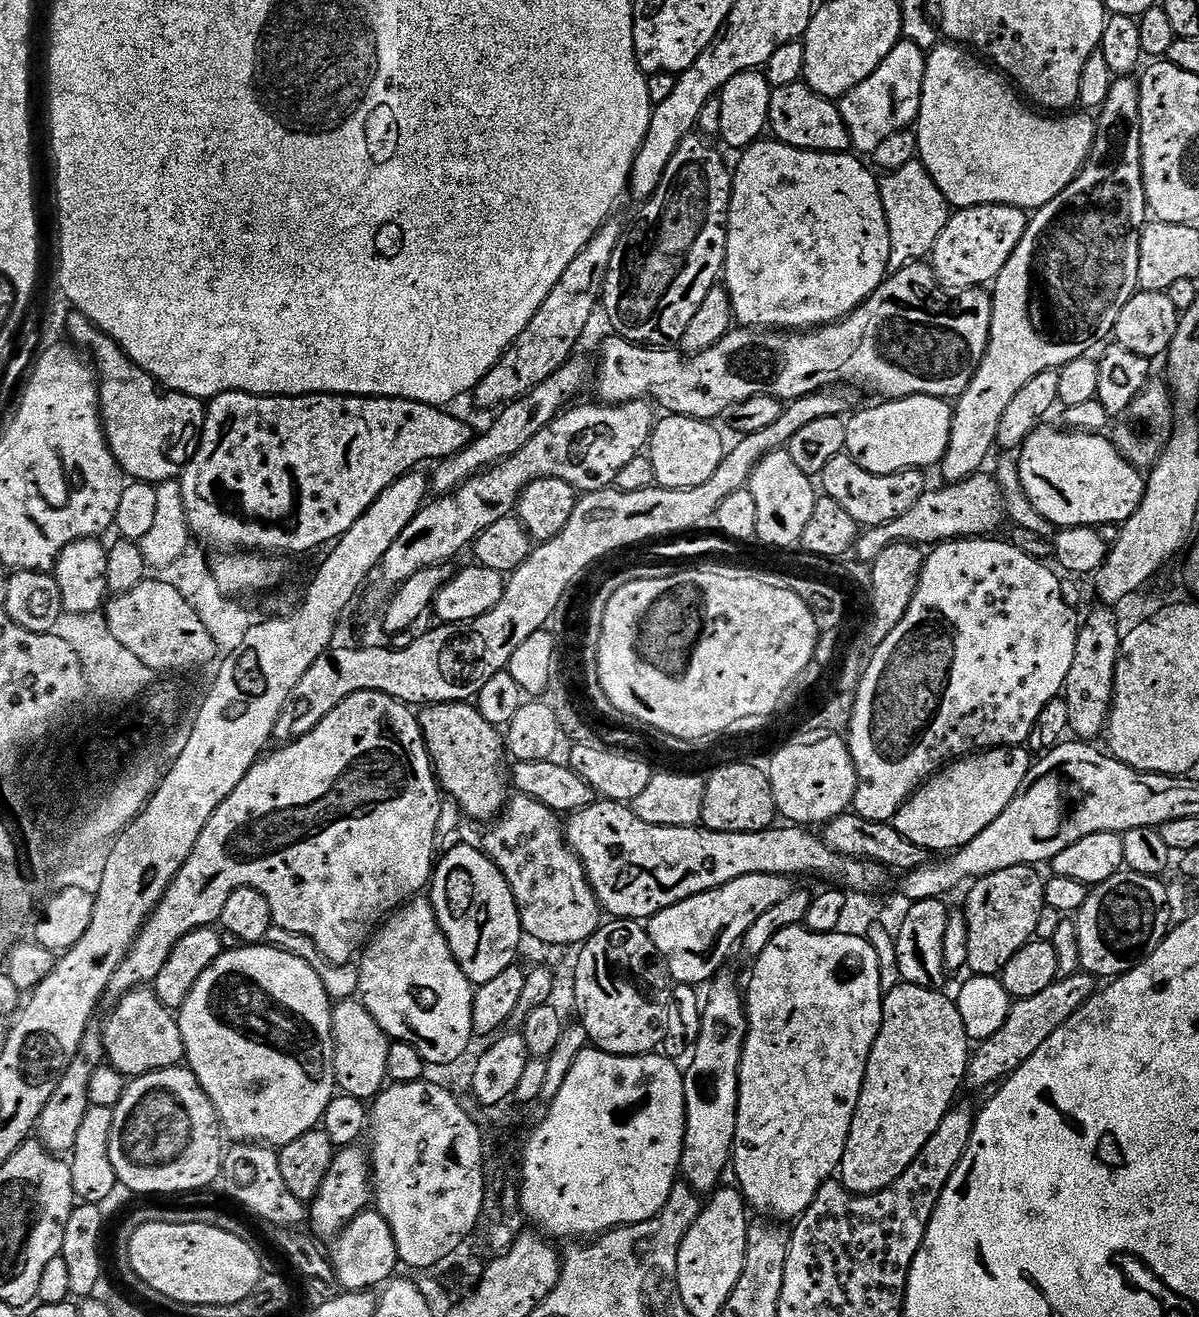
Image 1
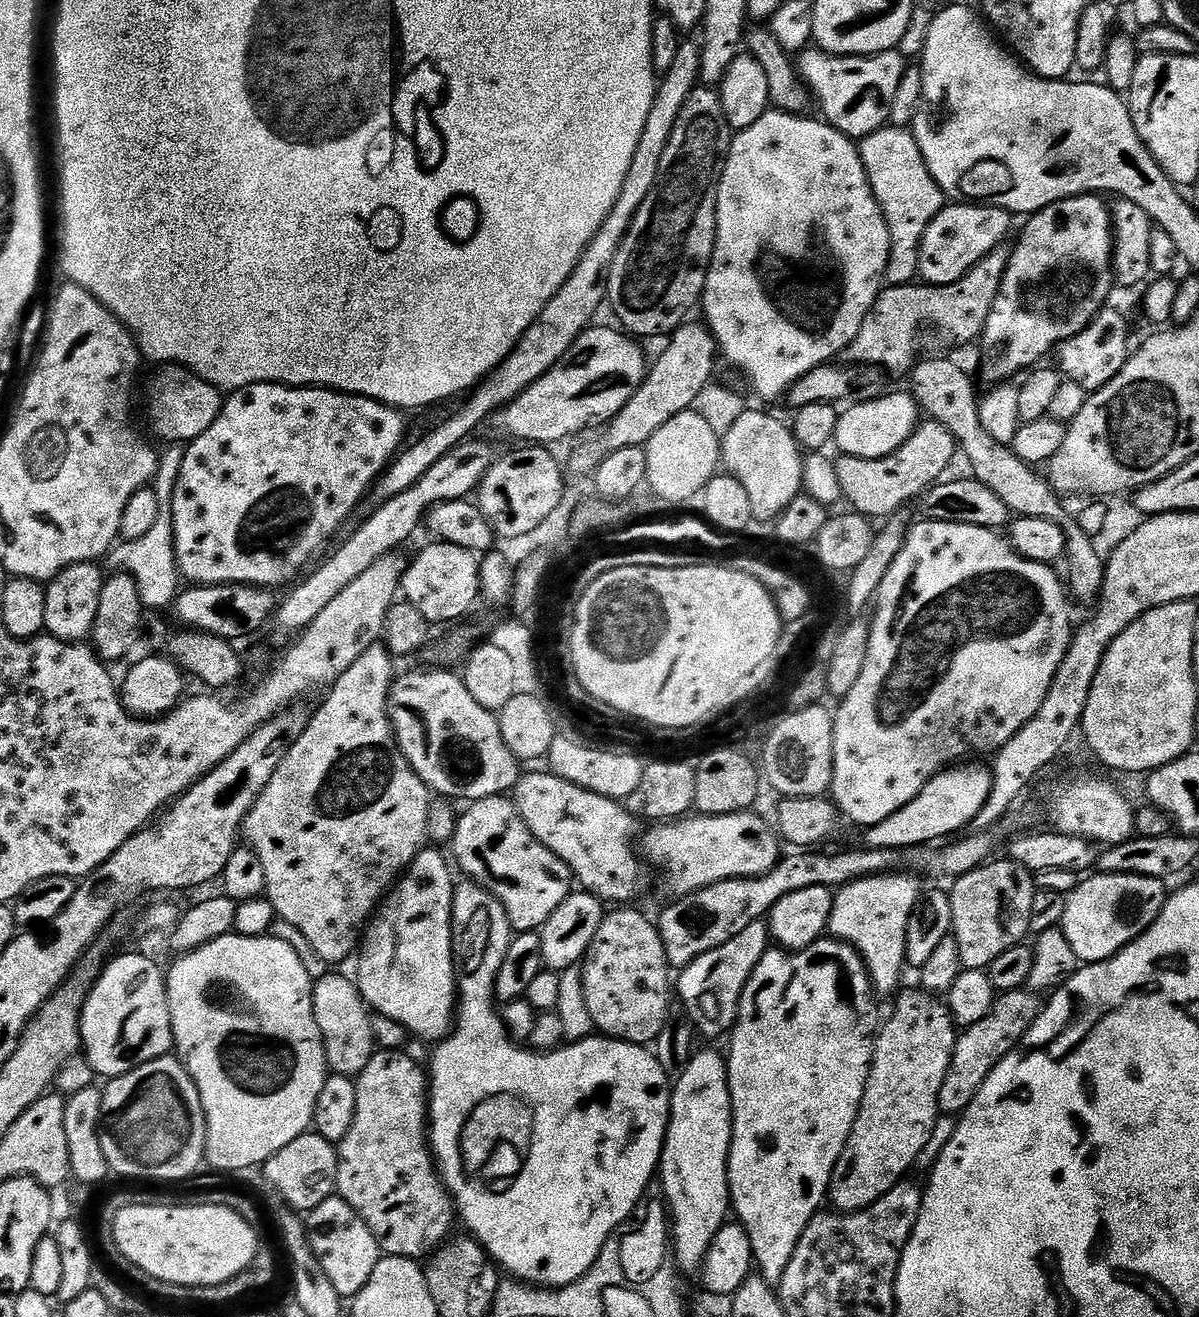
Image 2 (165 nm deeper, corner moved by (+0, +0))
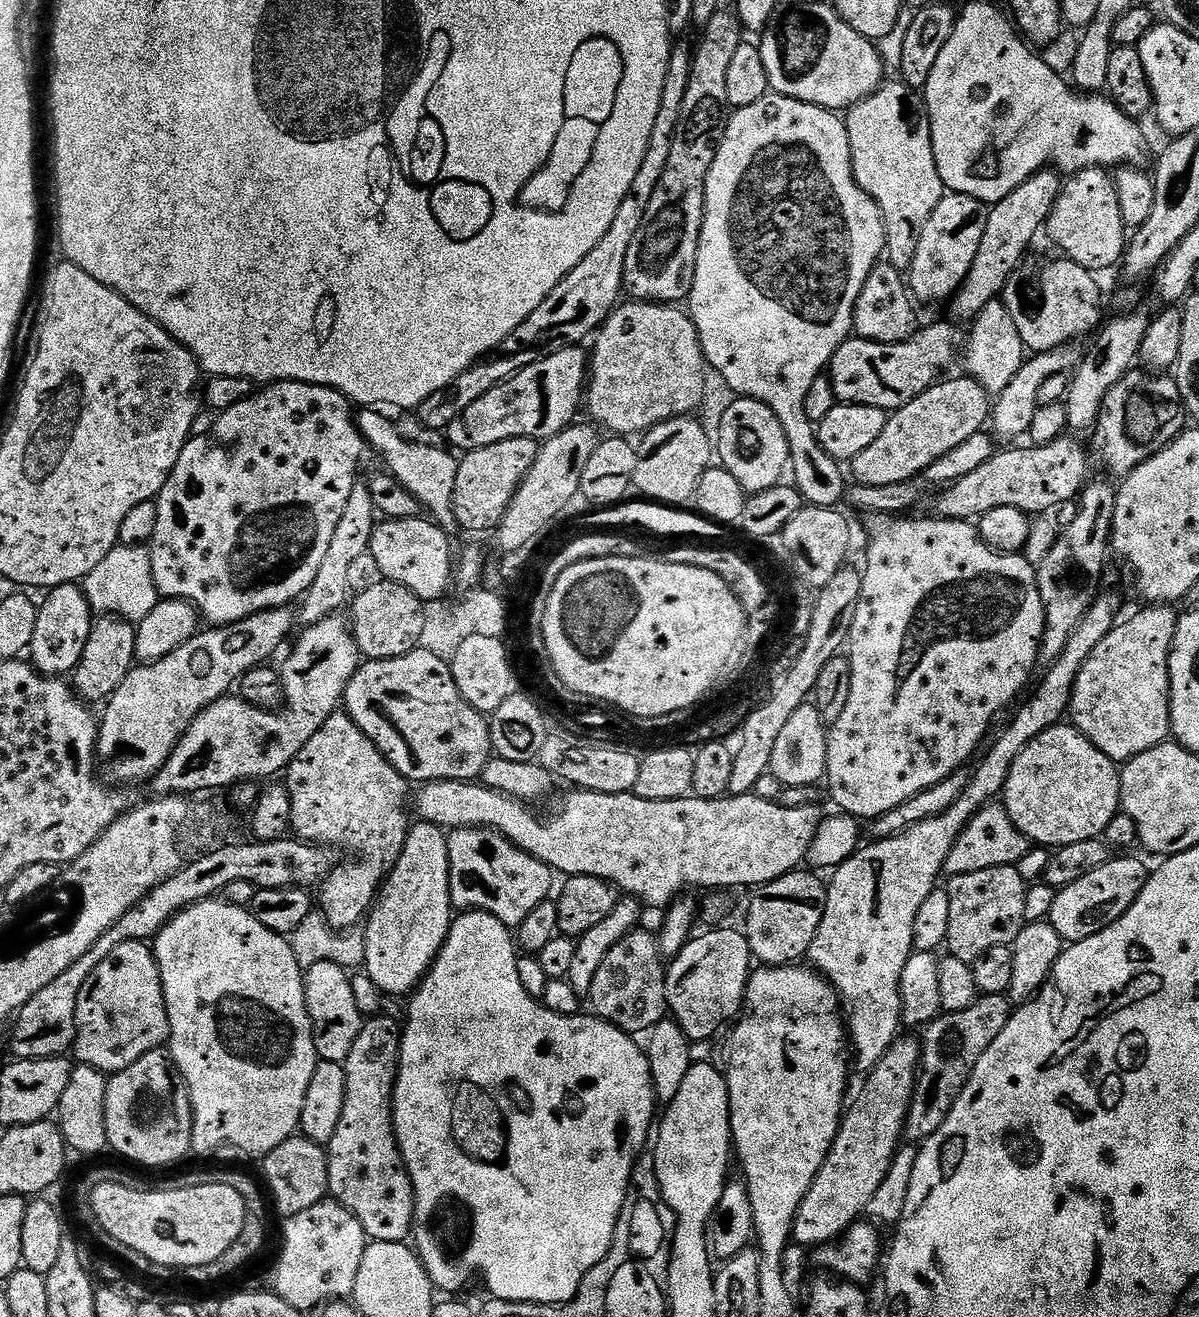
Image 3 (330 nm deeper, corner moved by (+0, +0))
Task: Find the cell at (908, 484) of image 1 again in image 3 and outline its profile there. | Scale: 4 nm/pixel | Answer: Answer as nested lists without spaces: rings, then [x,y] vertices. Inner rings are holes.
[[[971,378],[948,379],[941,379],[918,394],[914,402],[889,415],[878,439],[870,442],[862,454],[850,461],[851,479],[855,483],[865,484],[868,488],[882,488],[915,481],[931,464],[950,454],[956,446],[962,446],[966,438],[989,423],[990,396],[983,387]]]

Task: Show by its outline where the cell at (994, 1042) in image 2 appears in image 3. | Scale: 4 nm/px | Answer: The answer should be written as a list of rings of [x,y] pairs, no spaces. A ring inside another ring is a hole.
[[[980,996],[976,1003],[961,1012],[941,1014],[923,1029],[920,1045],[920,1075],[910,1102],[904,1135],[909,1141],[929,1140],[946,1122],[958,1094],[966,1086],[978,1058],[990,1050],[990,1042],[1002,1034],[1014,1008],[1004,996]]]

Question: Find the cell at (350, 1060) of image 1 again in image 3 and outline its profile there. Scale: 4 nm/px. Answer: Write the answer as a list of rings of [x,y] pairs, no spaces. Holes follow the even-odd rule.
[[[318,962],[305,971],[306,1006],[312,1023],[316,1054],[320,1060],[343,1064],[350,1050],[354,1050],[354,1042],[358,1042],[358,1034],[364,1028],[365,1017],[361,1016],[354,1002],[351,984],[352,976],[334,962]]]

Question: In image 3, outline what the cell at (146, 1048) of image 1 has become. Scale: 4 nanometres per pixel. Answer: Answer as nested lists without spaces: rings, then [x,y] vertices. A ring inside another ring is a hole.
[[[137,940],[119,944],[110,954],[110,958],[103,960],[94,970],[94,974],[86,978],[82,986],[82,994],[78,994],[75,1059],[81,1065],[96,1068],[99,1072],[115,1074],[138,1062],[138,1058],[163,1049],[167,1042],[166,998],[153,949],[147,943]]]

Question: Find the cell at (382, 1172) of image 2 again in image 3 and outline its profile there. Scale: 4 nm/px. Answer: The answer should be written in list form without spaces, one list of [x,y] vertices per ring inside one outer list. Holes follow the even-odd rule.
[[[386,1014],[375,1015],[365,1019],[364,1028],[358,1034],[358,1042],[354,1042],[354,1050],[344,1059],[344,1073],[346,1074],[346,1106],[342,1106],[342,1119],[338,1121],[338,1130],[334,1130],[334,1138],[326,1145],[328,1153],[328,1190],[331,1199],[338,1201],[358,1222],[362,1222],[362,1230],[367,1234],[369,1241],[375,1242],[381,1240],[387,1244],[403,1244],[412,1235],[412,1223],[416,1215],[416,1199],[412,1189],[412,1180],[408,1176],[408,1168],[404,1164],[404,1156],[400,1152],[400,1147],[396,1141],[396,1131],[392,1125],[392,1091],[396,1085],[396,1068],[400,1065],[400,1038],[398,1024],[395,1024]]]

